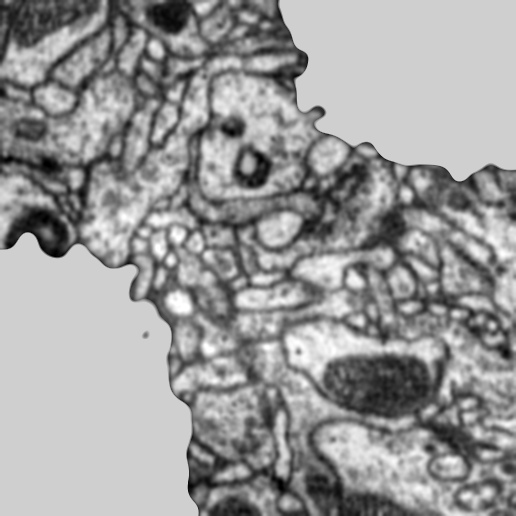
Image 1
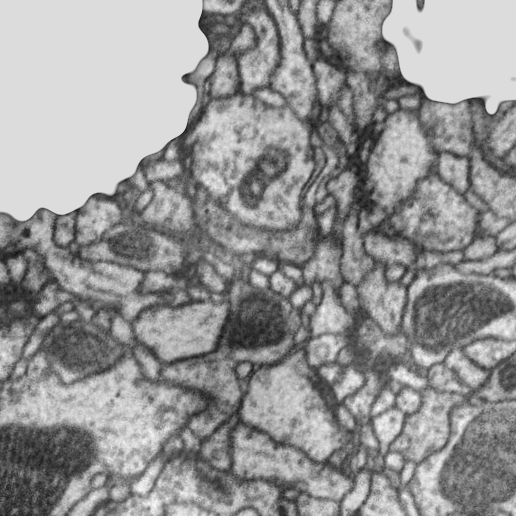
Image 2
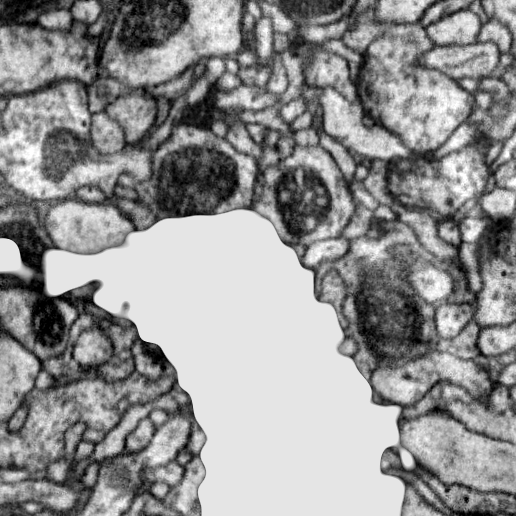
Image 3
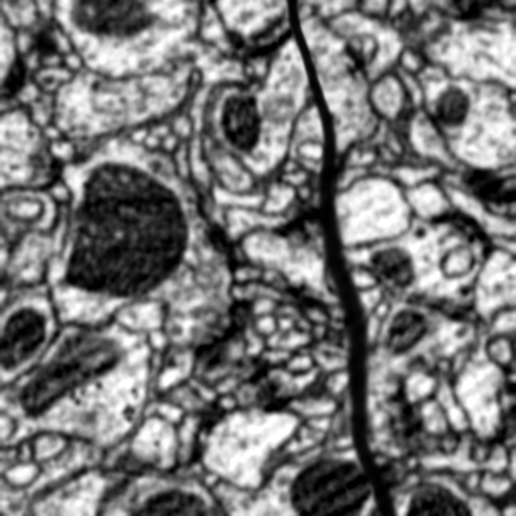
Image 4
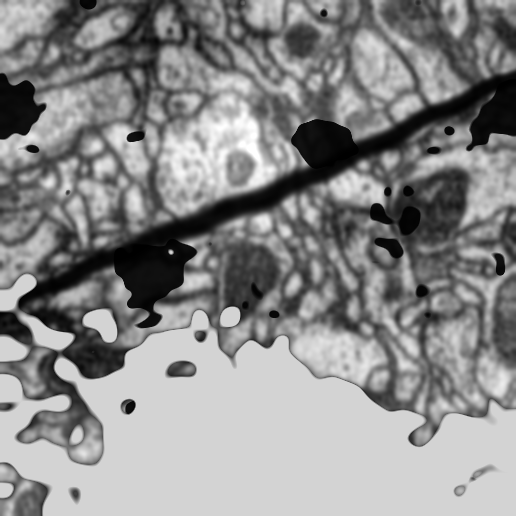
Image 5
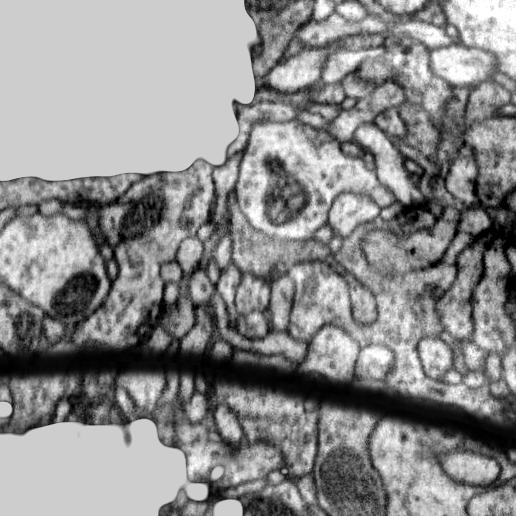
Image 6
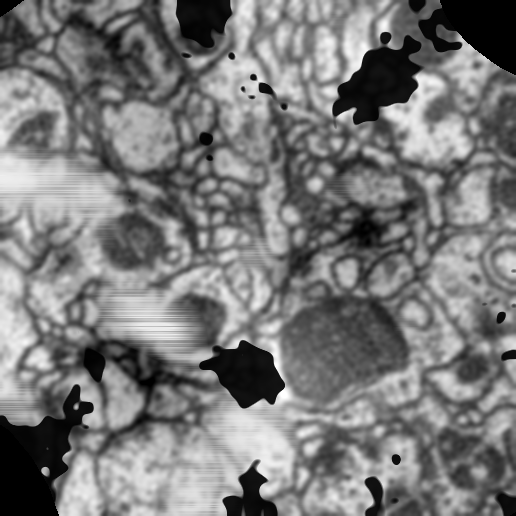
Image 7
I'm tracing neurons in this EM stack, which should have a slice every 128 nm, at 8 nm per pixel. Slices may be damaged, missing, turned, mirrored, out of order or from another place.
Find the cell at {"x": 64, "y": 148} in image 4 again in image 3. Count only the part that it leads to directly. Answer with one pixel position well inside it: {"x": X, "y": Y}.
{"x": 448, "y": 231}

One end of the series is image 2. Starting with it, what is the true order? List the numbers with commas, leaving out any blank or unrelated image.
2, 5, 1, 6, 3, 7, 4

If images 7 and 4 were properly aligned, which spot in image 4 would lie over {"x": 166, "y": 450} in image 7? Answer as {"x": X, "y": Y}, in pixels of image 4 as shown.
{"x": 152, "y": 34}

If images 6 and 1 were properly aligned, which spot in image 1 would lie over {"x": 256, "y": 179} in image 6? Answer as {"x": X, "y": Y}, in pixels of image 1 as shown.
{"x": 219, "y": 143}

